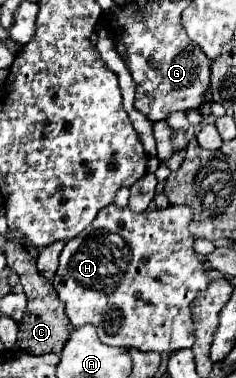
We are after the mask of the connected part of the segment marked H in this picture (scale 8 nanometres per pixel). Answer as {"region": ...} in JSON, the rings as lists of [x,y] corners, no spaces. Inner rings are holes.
{"region":[[[115,205],[101,209],[93,225],[83,235],[67,241],[53,279],[53,287],[65,303],[65,313],[71,325],[95,325],[99,339],[113,347],[135,347],[157,353],[191,347],[195,329],[189,305],[197,297],[197,291],[203,291],[209,285],[203,261],[199,261],[193,251],[195,237],[187,229],[191,217],[193,211],[185,205],[171,205],[167,209],[143,213],[131,213],[127,207],[117,209]]]}

